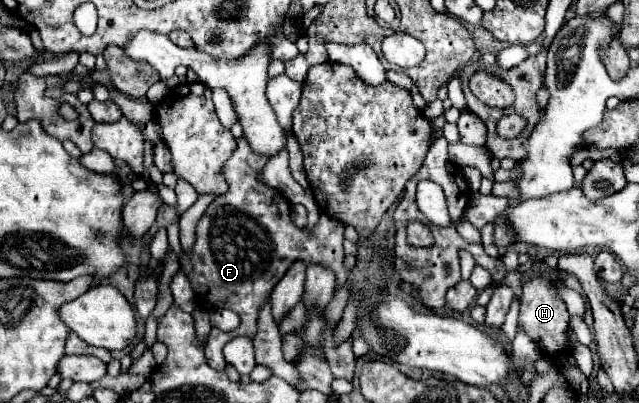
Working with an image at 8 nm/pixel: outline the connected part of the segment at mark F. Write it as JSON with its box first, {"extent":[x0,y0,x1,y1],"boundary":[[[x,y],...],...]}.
{"extent":[181,138,349,370],"boundary":[[[245,138],[237,140],[233,156],[223,166],[221,174],[229,184],[229,194],[215,198],[201,220],[197,222],[197,242],[191,254],[181,254],[181,266],[187,272],[193,290],[213,302],[221,304],[241,316],[241,324],[233,332],[223,332],[212,328],[209,342],[205,346],[205,356],[209,366],[223,370],[223,346],[235,336],[253,336],[257,330],[257,314],[261,302],[267,300],[273,286],[283,278],[285,270],[297,258],[305,262],[319,262],[335,270],[337,284],[349,280],[349,272],[343,264],[343,230],[345,226],[323,214],[315,224],[315,234],[301,230],[291,220],[291,204],[287,198],[261,182],[261,170],[267,164],[265,154],[255,154]]]}

